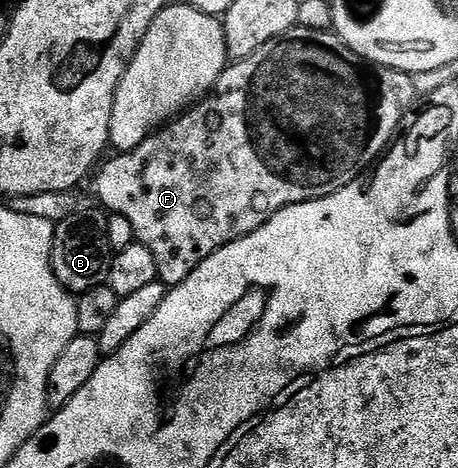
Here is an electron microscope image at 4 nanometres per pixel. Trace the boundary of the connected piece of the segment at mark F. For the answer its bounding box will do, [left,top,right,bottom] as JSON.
[96,27,418,286]

